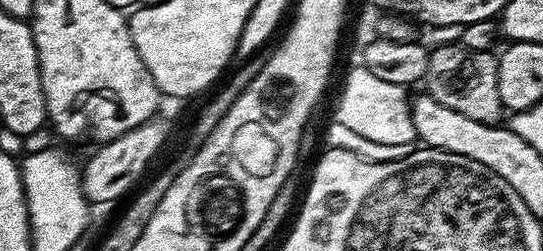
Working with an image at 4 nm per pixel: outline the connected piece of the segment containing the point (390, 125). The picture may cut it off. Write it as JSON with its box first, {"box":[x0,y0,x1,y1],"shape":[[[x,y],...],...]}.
{"box":[332,64,416,144],"shape":[[[357,64],[346,74],[342,82],[342,95],[338,98],[338,107],[332,115],[333,121],[364,136],[377,144],[408,144],[414,142],[416,135],[412,116],[410,115],[411,99],[406,98],[407,87],[400,84],[388,84],[388,80],[380,80],[376,72],[366,69],[365,65]]]}

